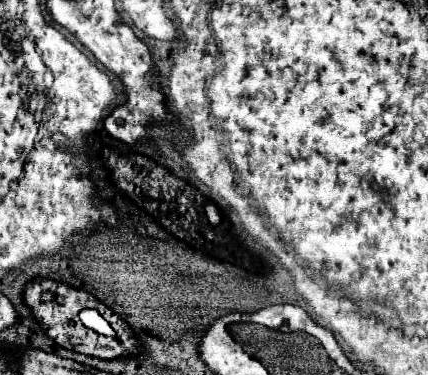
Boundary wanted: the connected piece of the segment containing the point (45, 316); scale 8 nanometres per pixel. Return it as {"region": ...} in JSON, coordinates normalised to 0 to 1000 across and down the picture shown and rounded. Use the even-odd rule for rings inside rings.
{"region":[[[77,741],[58,757],[58,773],[54,773],[54,805],[58,816],[72,821],[82,853],[91,853],[91,869],[96,880],[119,896],[143,928],[157,928],[157,933],[175,933],[175,939],[189,939],[189,944],[203,944],[203,949],[227,949],[227,955],[273,955],[283,944],[320,944],[320,901],[315,891],[301,880],[301,869],[273,843],[264,837],[241,805],[231,805],[222,789],[213,789],[208,779],[194,779],[194,773],[180,773],[171,763],[157,763],[147,752],[133,752],[133,747],[119,747],[119,741]],[[100,773],[124,773],[143,805],[119,805],[119,811],[105,811],[96,805],[96,779]],[[194,816],[208,816],[208,821],[227,821],[241,848],[264,869],[264,880],[273,885],[269,901],[255,901],[255,896],[241,896],[241,891],[227,891],[208,875],[199,875],[180,843],[180,832],[194,821]]]}

